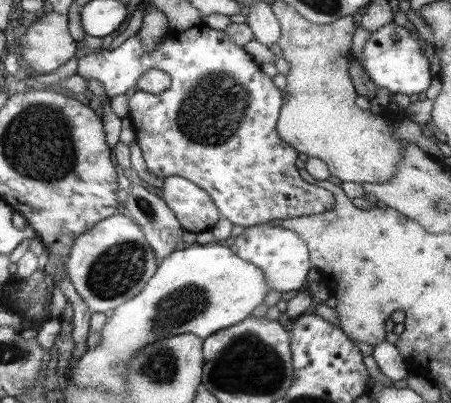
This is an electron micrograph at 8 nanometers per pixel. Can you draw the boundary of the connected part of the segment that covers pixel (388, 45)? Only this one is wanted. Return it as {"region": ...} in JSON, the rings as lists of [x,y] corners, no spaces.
{"region":[[[390,22],[370,34],[370,39],[363,46],[360,59],[370,81],[380,92],[392,95],[406,94],[413,98],[424,92],[432,80],[428,59],[424,57],[423,51],[424,48],[407,29]]]}

